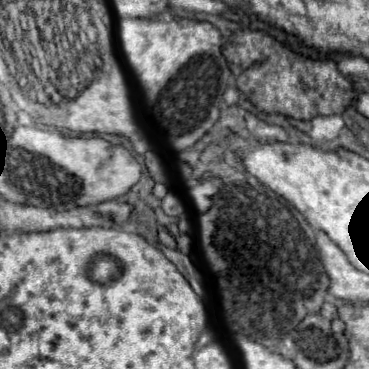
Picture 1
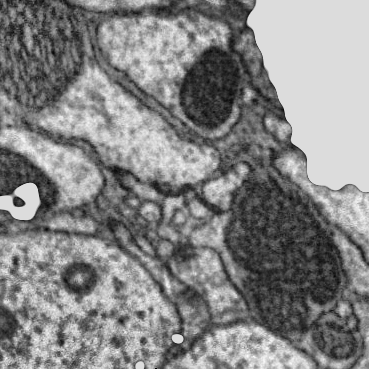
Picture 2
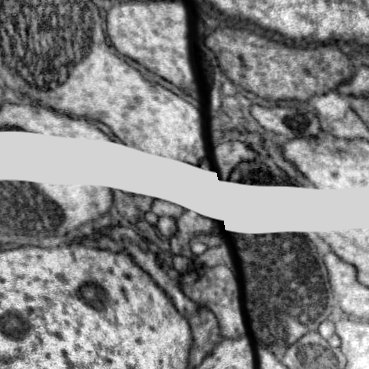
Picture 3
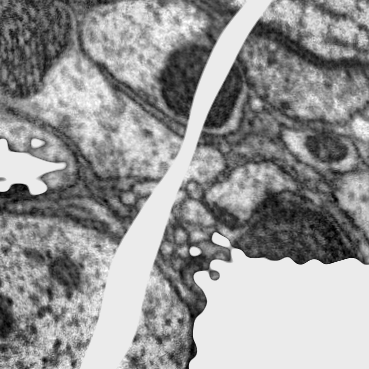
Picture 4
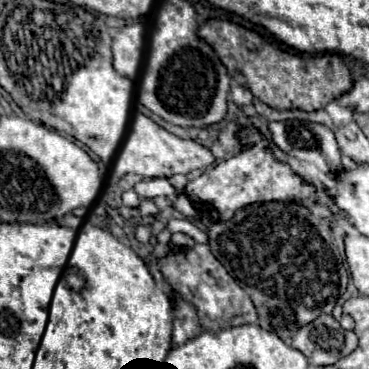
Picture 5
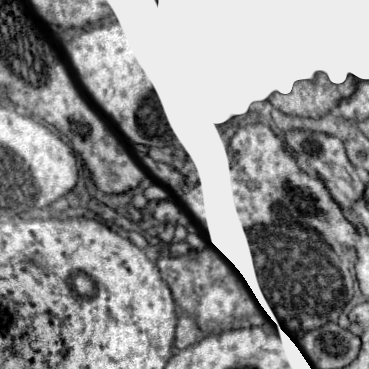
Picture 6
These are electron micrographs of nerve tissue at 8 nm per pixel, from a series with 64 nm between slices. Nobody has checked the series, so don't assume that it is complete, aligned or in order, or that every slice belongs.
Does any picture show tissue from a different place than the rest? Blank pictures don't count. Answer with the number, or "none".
none

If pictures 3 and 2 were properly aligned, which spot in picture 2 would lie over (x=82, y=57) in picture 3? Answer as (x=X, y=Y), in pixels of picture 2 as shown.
(x=71, y=71)

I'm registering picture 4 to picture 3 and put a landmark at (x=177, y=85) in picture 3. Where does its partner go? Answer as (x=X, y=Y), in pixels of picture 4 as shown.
(x=143, y=93)

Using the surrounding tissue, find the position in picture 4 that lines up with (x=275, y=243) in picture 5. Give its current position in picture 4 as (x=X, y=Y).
(x=297, y=254)

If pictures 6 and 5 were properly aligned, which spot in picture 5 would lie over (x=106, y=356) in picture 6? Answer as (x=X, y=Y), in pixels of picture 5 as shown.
(x=102, y=352)

